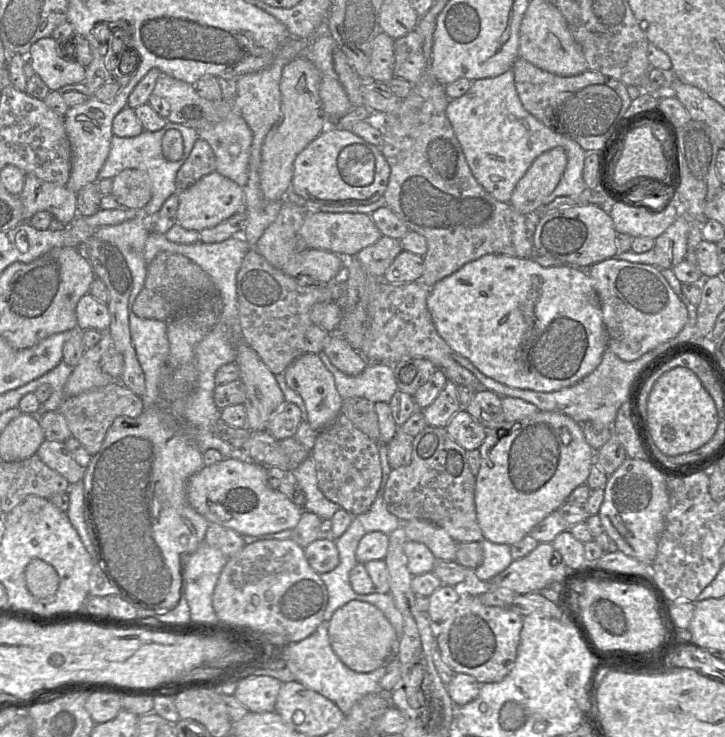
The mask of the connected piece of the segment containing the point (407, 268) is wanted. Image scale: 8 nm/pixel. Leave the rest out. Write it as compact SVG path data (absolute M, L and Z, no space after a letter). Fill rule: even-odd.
M403 250L388 267L383 280L391 284L407 284L420 281L423 272L423 256Z

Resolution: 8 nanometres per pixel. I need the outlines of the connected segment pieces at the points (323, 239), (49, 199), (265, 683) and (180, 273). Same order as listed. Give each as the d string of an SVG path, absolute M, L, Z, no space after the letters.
M306 211L299 235L305 246L310 249L321 249L342 257L353 257L362 249L376 243L382 233L368 214Z
M26 175L19 195L23 205L23 220L28 222L37 212L47 211L62 225L77 217L76 194L66 186L40 180Z
M248 676L238 679L234 697L249 712L273 712L282 684L280 680L270 676Z
M170 252L159 253L146 267L144 286L133 303L133 311L140 318L168 322L187 314L194 314L206 304L215 304L217 291L210 276L189 258Z

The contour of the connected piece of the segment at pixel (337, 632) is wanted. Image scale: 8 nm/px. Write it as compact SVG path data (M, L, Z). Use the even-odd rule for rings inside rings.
M348 602L334 612L327 625L334 653L348 668L357 673L369 673L385 665L399 640L395 629L381 610L368 602Z

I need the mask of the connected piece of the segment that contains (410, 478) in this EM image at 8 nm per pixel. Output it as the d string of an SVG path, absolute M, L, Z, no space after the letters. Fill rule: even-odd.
M426 426L413 439L411 462L391 470L384 489L384 501L389 512L400 521L430 521L443 528L457 543L481 542L485 538L477 521L475 486L476 476L469 467L468 451L451 438L446 428Z

